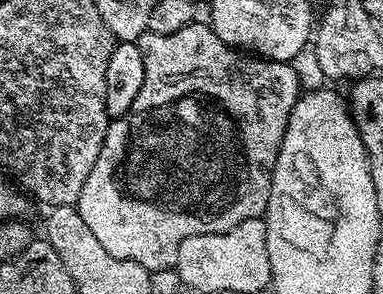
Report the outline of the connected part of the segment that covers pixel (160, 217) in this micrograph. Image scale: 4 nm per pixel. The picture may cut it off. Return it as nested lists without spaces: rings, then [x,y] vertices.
[[[196,20],[180,28],[180,32],[168,32],[168,36],[143,32],[137,43],[144,56],[144,84],[140,87],[140,92],[136,92],[136,100],[132,100],[132,108],[128,108],[126,115],[111,121],[104,136],[104,144],[100,148],[100,156],[96,156],[96,164],[92,164],[92,172],[88,172],[84,188],[80,188],[76,205],[80,212],[80,220],[88,224],[92,236],[96,236],[96,240],[100,240],[100,245],[112,252],[112,256],[120,260],[136,260],[136,264],[144,264],[144,268],[151,272],[173,271],[178,265],[180,244],[184,244],[188,236],[228,232],[236,228],[236,224],[244,224],[244,220],[265,215],[276,160],[280,156],[280,144],[288,128],[288,116],[292,116],[292,108],[300,97],[298,74],[289,62],[272,62],[268,58],[259,58],[224,44],[224,40],[216,36],[214,29],[202,20]]]

